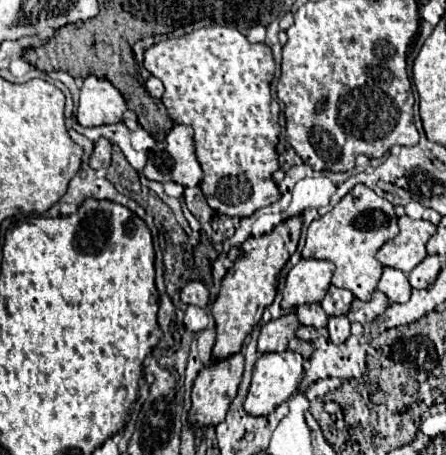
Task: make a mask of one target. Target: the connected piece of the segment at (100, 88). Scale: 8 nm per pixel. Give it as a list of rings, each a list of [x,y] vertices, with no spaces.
[[[94,75],[84,79],[80,89],[78,115],[76,115],[82,127],[120,123],[124,111],[126,111],[126,101],[110,81],[98,79]]]

